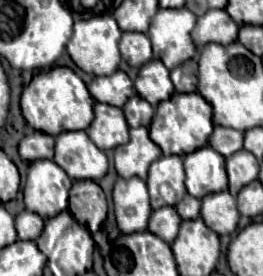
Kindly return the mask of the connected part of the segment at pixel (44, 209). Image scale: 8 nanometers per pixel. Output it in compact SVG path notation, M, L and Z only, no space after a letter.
M36 160L30 164L24 202L26 208L40 214L44 220L68 208L68 192L72 180L54 160Z

